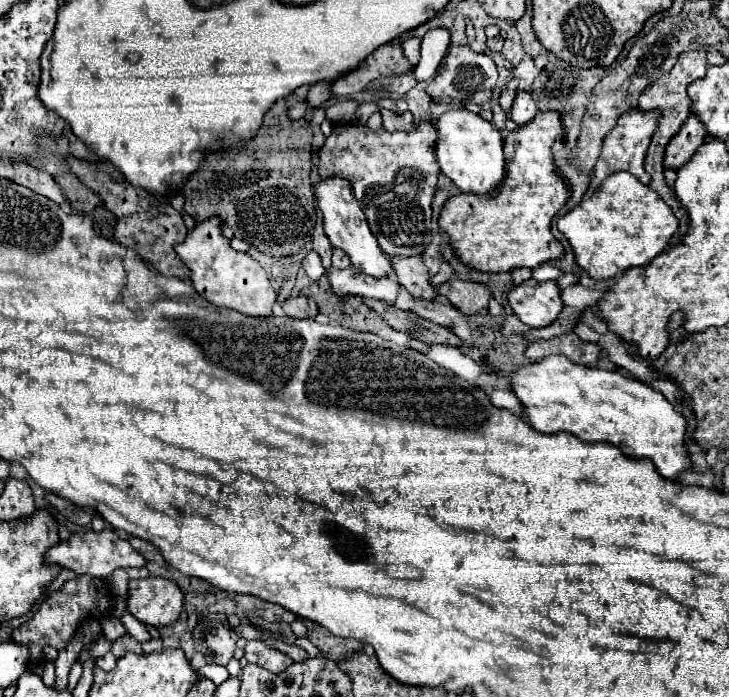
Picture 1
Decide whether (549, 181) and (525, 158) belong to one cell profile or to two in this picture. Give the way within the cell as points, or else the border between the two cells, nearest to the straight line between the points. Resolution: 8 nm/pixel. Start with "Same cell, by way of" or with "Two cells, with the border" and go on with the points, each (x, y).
Same cell, by way of (535, 167)

